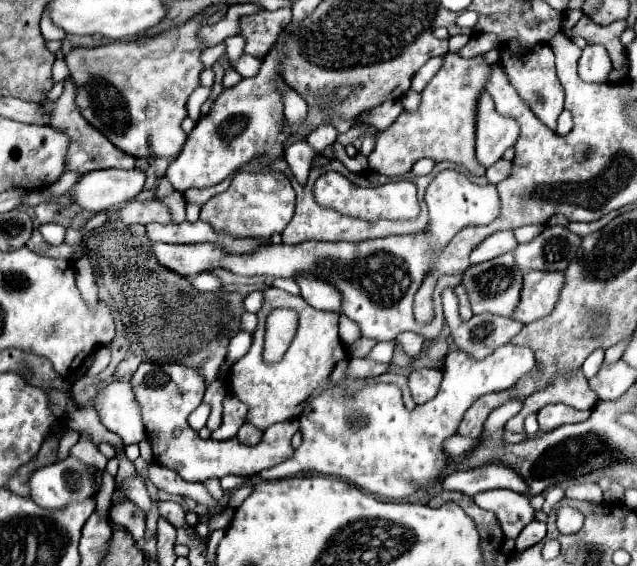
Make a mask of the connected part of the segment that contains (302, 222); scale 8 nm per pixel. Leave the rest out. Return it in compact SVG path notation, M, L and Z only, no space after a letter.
M281 156L281 158L275 158L275 160L271 162L271 168L277 168L277 170L285 172L287 178L291 180L291 184L293 184L295 194L297 194L295 214L293 214L291 222L287 224L287 228L283 230L283 244L301 244L301 242L309 242L309 240L319 240L319 242L337 242L337 240L345 240L345 242L361 242L361 240L373 240L373 238L381 238L381 236L395 236L395 234L415 234L415 232L421 232L421 230L427 226L427 208L425 208L425 202L423 202L423 194L425 194L427 184L433 180L435 172L441 172L441 170L445 170L445 168L459 168L459 166L455 166L455 164L451 164L451 162L441 162L441 164L437 164L437 166L433 168L431 174L427 174L427 176L423 176L423 178L417 178L417 176L413 176L411 172L407 172L403 178L405 178L405 180L413 180L413 184L417 186L419 204L421 204L421 214L419 214L415 220L393 220L393 222L391 222L391 220L375 220L375 222L367 222L367 220L361 220L361 218L349 218L349 216L339 214L337 210L331 210L331 208L323 208L323 206L319 206L319 204L315 202L315 198L313 198L313 182L315 182L321 174L325 174L325 172L329 172L329 170L339 172L339 174L343 174L351 182L355 181L357 186L365 186L365 188L369 188L369 186L373 188L373 186L379 186L379 184L389 182L389 178L385 178L385 176L381 176L381 174L371 174L371 176L369 176L369 174L355 174L351 172L343 173L343 170L347 170L347 168L345 168L339 160L331 160L327 166L311 170L307 186L301 186L301 184L295 180L295 176L293 176L293 172L291 172L291 168L289 168L289 164L285 162L283 156Z

